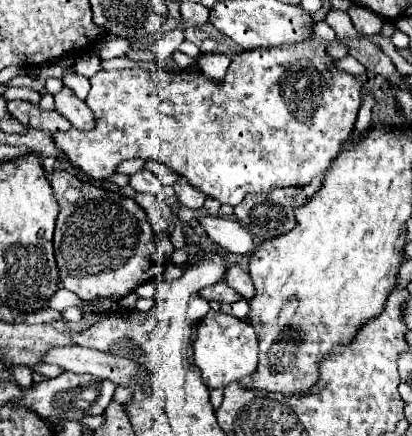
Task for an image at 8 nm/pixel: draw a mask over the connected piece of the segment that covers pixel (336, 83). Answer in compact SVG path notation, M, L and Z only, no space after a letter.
M318 22L310 42L234 54L222 82L216 82L200 70L100 70L90 78L92 96L88 94L86 98L96 118L94 130L80 132L70 128L68 132L52 134L52 140L64 158L92 180L110 178L118 164L130 158L158 160L184 176L206 196L230 206L240 204L246 194L306 186L316 174L328 170L340 144L350 138L362 102L362 82L350 72L332 70L334 60L326 54L330 42L334 42L334 30L326 22Z

